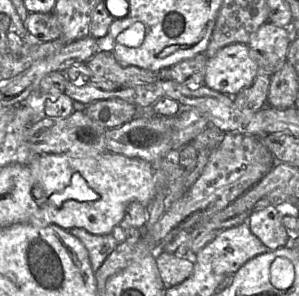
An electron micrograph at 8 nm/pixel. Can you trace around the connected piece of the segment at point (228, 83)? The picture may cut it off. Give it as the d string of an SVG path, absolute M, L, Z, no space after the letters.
M233 43L208 58L203 84L228 96L235 96L249 87L258 72L258 65L247 44Z

